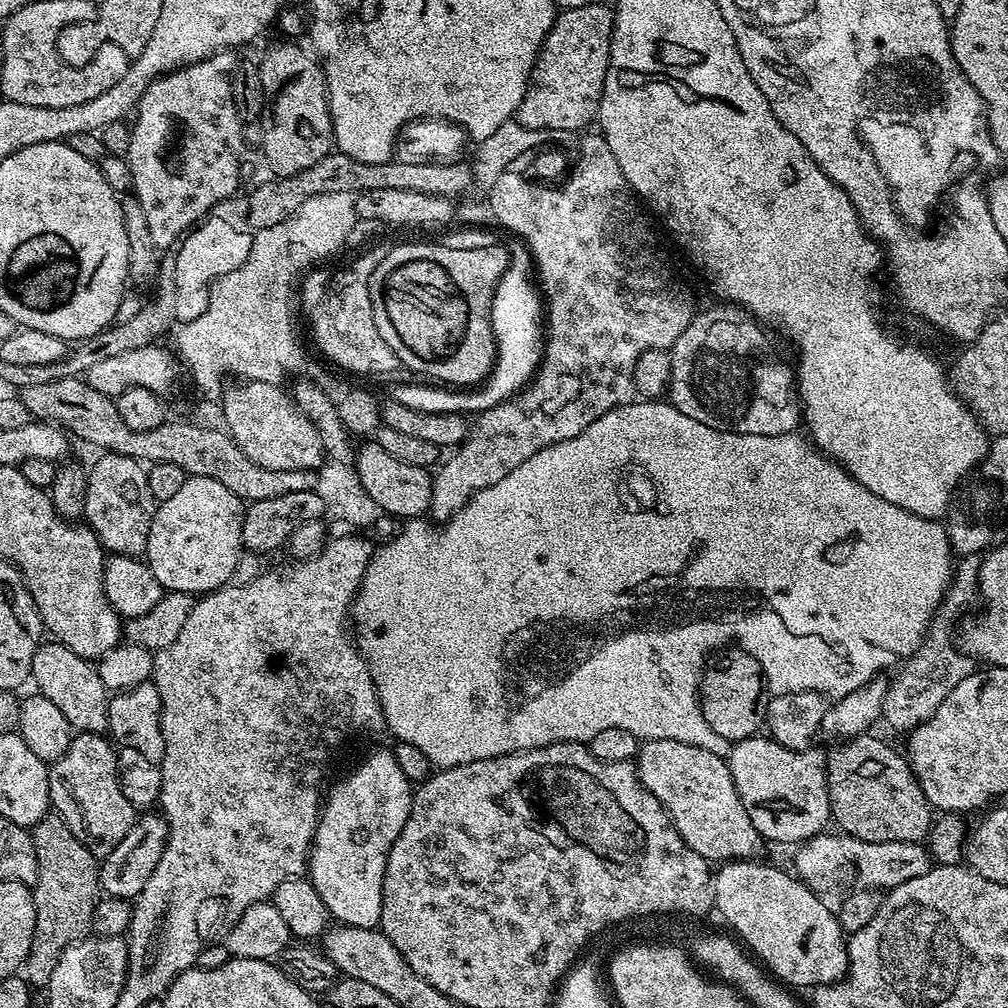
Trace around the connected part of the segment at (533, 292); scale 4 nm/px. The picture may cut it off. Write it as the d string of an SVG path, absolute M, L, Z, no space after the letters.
M527 251L511 253L508 268L502 274L492 299L492 329L496 339L496 363L483 383L475 390L465 391L468 393L457 400L424 400L422 385L400 384L390 392L391 399L414 410L479 414L488 408L498 406L504 400L509 400L531 381L540 366L546 328L542 323L542 296L534 283L534 261Z

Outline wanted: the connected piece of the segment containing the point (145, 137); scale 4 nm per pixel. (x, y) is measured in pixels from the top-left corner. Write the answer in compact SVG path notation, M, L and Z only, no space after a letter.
M228 50L215 52L213 56L188 64L184 68L179 68L177 72L167 72L165 76L159 76L146 90L146 94L140 99L139 105L135 109L136 124L131 125L130 150L126 157L132 175L131 191L138 198L142 211L146 214L146 222L150 226L150 235L154 237L157 248L161 250L167 250L168 247L171 249L189 229L200 224L218 202L237 195L239 188L236 187L240 184L240 151L244 148L244 132L240 129L242 121L240 115L236 113L234 98L232 97L232 71L236 69L238 63L237 57L232 56L235 55Z

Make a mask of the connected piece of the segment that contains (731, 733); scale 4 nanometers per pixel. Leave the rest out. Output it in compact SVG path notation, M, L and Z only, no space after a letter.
M735 646L725 647L717 651L705 663L703 672L698 676L698 707L704 716L705 722L710 726L714 736L721 736L723 740L735 742L745 740L751 736L757 735L766 724L766 704L760 695L765 695L766 685L764 682L764 671L762 666L749 652L743 652L741 648Z

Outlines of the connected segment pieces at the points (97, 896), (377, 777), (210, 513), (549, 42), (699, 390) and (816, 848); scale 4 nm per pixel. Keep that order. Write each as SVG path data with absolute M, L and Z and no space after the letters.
M59 814L43 816L31 829L34 854L38 854L38 882L32 888L36 907L34 942L30 942L28 961L22 976L29 985L46 986L54 966L72 944L85 939L92 932L94 906L102 899L100 864L98 858L66 826Z
M380 748L377 752L372 752L341 784L336 784L332 788L332 793L327 793L326 799L323 801L320 810L320 820L316 823L316 833L312 839L312 850L308 854L308 870L307 879L318 892L318 897L322 898L322 902L328 908L329 917L333 921L339 922L341 925L349 924L350 926L358 926L359 928L374 928L380 923L380 915L382 914L382 890L384 889L384 879L386 878L386 862L390 850L394 846L394 842L398 838L398 834L402 834L402 826L406 826L406 818L410 814L410 806L412 805L412 793L414 784L408 781L408 776L404 773L402 765L396 761L396 756L386 749Z
M201 476L185 478L175 495L157 503L156 513L150 522L146 563L154 578L158 578L158 582L169 592L207 594L225 587L233 579L231 576L235 574L236 567L240 564L240 552L245 551L242 538L245 507L245 501L230 490L226 490L222 482L214 482L214 478Z
M600 2L566 8L557 15L536 55L532 79L514 117L516 123L530 130L558 130L568 134L579 133L584 130L579 128L597 119L610 62L613 19L613 9Z
M720 306L724 308L708 308L705 312L697 311L692 320L682 330L682 334L674 341L670 349L672 354L672 381L668 384L667 395L670 402L682 414L702 422L702 426L710 426L719 432L737 432L738 434L762 434L763 436L781 436L787 432L796 432L802 424L802 409L794 395L794 372L780 360L760 360L764 356L764 332L755 316L739 306Z
M823 832L804 842L795 852L797 877L817 894L825 894L838 887L848 870L854 870L859 887L868 890L891 890L912 878L922 877L934 866L930 851L923 843L870 843L833 832Z

